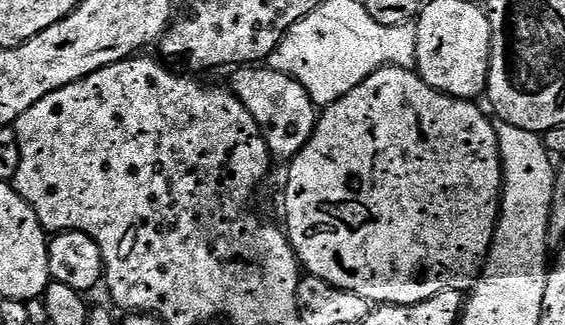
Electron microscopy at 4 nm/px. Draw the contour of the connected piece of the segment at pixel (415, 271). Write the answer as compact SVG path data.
M380 68L375 74L371 74L371 78L367 78L363 82L359 82L359 86L355 86L355 90L351 90L351 94L343 94L343 98L339 98L334 104L328 105L318 115L317 125L311 134L311 138L307 142L307 146L303 146L303 150L299 150L299 154L288 161L289 177L285 180L285 220L284 227L287 229L289 243L293 245L293 251L297 254L297 259L304 271L311 276L323 278L323 282L327 282L336 288L343 290L351 290L355 294L359 294L363 298L367 298L374 305L383 304L418 304L424 300L431 299L435 294L446 290L464 289L464 284L468 285L482 271L485 263L485 257L489 254L489 247L493 244L493 231L497 229L497 218L501 211L501 193L503 191L503 175L501 171L501 151L499 150L499 142L497 141L497 129L494 121L489 121L485 117L485 112L472 100L460 100L454 96L443 94L439 90L435 90L431 86L427 86L427 82L423 82L423 78L418 76L416 71L408 68Z

